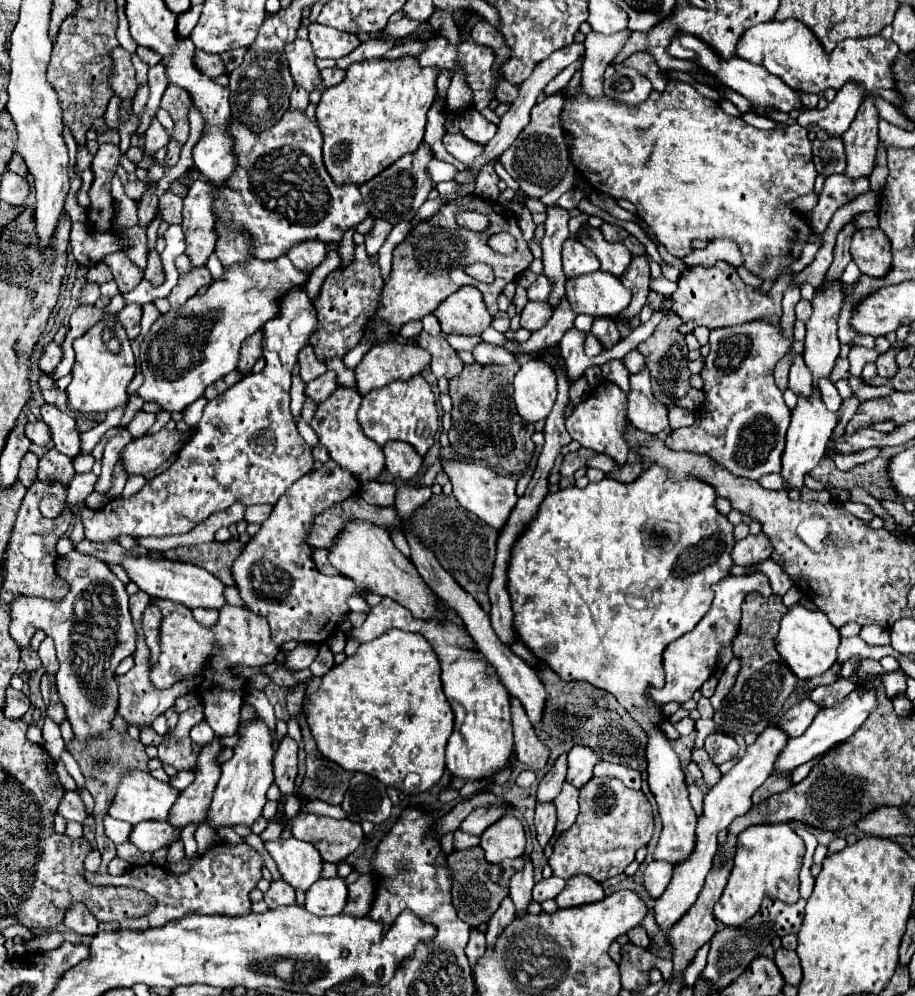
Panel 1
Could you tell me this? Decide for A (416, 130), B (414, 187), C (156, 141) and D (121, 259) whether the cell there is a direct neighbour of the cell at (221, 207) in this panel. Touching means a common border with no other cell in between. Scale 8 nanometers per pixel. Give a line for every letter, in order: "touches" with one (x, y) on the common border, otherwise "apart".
A: touches (326, 166)
B: touches (363, 199)
C: apart
D: apart

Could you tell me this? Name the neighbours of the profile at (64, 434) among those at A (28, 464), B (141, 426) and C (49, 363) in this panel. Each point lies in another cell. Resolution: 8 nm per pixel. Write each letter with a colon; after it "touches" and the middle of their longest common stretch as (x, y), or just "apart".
A: apart
B: apart
C: apart

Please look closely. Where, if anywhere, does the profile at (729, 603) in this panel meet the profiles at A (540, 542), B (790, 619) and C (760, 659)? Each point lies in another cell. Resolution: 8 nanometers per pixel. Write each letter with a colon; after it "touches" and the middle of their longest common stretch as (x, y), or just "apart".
A: touches (677, 639)
B: apart
C: touches (742, 609)

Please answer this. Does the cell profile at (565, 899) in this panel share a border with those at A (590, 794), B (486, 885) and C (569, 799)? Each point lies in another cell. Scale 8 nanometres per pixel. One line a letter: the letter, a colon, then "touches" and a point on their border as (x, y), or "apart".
A: touches (586, 875)
B: apart
C: apart

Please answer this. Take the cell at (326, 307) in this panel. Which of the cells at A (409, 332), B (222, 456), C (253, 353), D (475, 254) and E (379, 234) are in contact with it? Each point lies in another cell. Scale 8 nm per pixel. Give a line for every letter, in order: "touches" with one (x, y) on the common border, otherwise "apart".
A: apart
B: touches (317, 321)
C: apart
D: touches (376, 307)
E: touches (368, 252)

